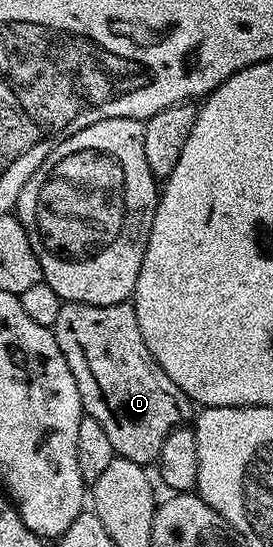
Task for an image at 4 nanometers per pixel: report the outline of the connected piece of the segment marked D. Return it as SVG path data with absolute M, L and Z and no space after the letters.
M129 301L111 306L68 302L60 308L60 316L56 316L56 324L52 329L60 352L64 352L64 360L68 360L72 376L76 376L76 388L80 392L83 411L95 418L104 432L108 432L108 440L112 440L115 455L144 467L157 463L160 448L170 431L191 421L192 403L179 386L172 384L172 380L148 352L133 305Z

